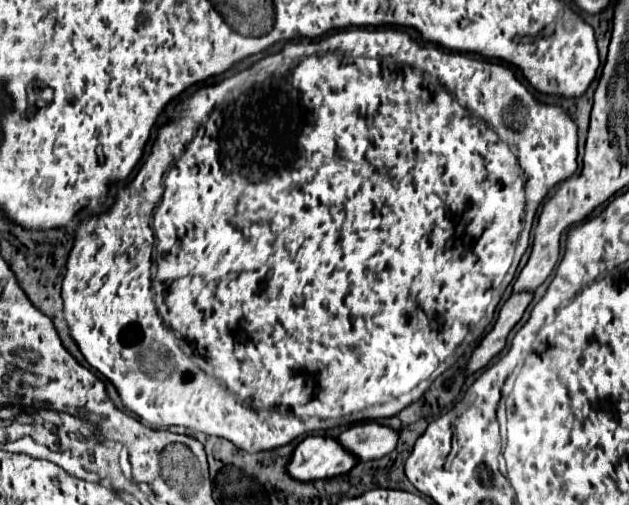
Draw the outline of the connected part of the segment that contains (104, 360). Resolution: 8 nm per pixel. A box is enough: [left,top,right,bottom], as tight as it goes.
[62,27,578,453]

